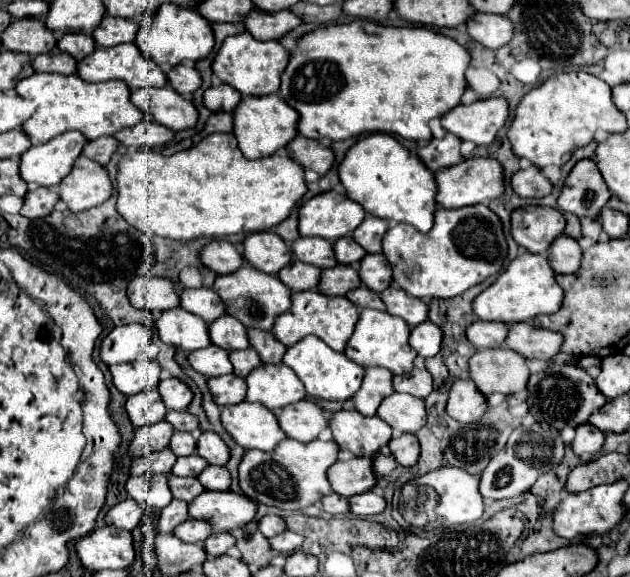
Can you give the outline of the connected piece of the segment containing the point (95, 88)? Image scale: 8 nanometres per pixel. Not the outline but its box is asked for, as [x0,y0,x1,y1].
[18,73,146,143]

